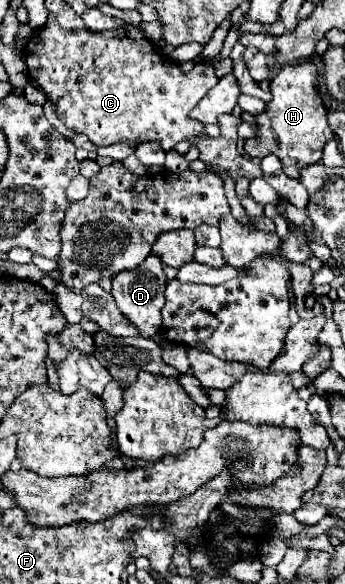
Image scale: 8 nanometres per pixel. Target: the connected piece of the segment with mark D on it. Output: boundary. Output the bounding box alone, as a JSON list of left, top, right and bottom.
[113,254,167,338]

